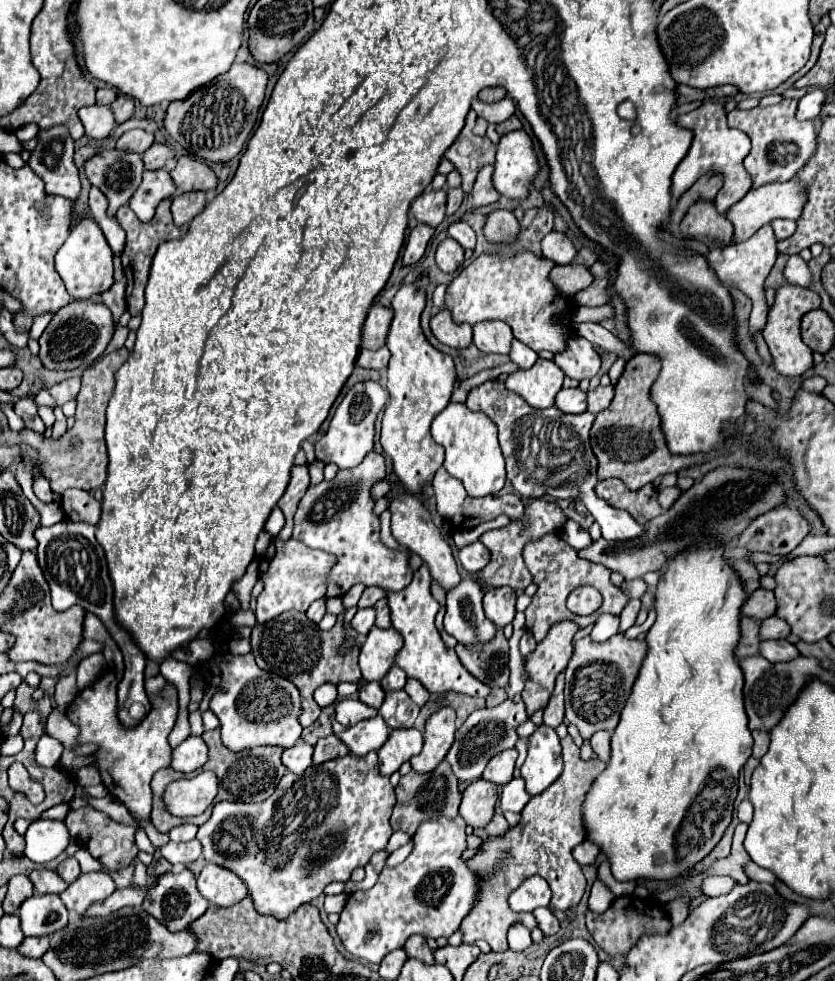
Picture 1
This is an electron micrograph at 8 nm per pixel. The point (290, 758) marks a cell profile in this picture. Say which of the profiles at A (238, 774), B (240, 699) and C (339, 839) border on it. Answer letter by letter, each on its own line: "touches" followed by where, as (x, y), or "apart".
A: touches (282, 761)
B: touches (292, 745)
C: touches (299, 773)

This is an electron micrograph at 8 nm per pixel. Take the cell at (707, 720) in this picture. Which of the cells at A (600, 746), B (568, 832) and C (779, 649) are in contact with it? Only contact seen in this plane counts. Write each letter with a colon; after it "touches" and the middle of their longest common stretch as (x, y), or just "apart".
A: touches (610, 747)
B: touches (584, 801)
C: apart

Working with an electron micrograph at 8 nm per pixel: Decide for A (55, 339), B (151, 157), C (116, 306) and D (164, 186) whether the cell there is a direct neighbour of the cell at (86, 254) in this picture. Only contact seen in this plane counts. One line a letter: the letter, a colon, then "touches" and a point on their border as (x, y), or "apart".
A: touches (83, 300)
B: apart
C: touches (112, 278)
D: apart

